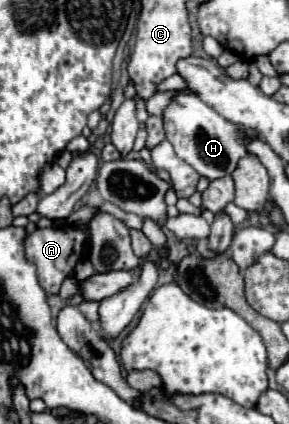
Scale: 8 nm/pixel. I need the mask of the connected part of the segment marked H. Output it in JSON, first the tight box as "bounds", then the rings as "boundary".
{"bounds":[162,93,248,179],"boundary":[[[176,93],[170,105],[166,107],[162,119],[164,119],[166,139],[174,145],[176,155],[186,163],[190,163],[200,175],[208,179],[230,175],[236,169],[240,157],[248,153],[242,127],[220,117],[212,107],[200,101],[200,97],[194,93]]]}

